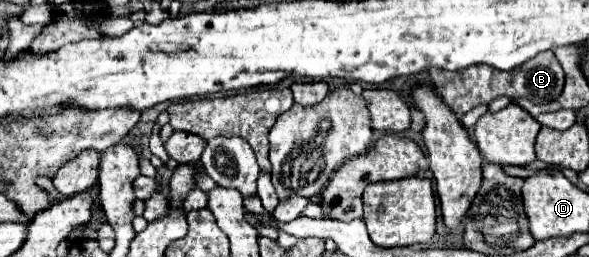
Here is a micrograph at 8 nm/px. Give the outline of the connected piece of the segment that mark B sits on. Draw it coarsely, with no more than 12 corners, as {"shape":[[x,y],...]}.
{"shape":[[552,51],[510,73],[470,65],[430,69],[450,109],[462,117],[506,95],[532,103],[560,97],[564,71]]}

